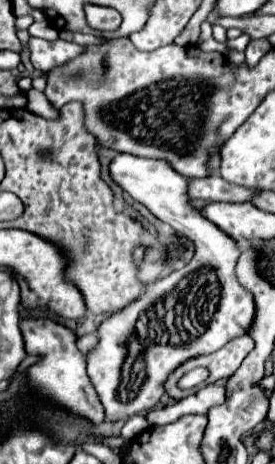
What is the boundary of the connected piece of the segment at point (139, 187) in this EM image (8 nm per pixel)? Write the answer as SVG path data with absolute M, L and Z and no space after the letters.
M117 154L109 166L113 180L137 202L145 204L159 220L171 224L181 236L189 238L195 246L193 260L175 274L169 274L167 278L147 286L147 290L125 310L109 316L99 326L99 344L97 348L87 356L87 372L89 378L101 398L101 404L105 406L105 416L109 422L117 420L129 420L135 414L141 414L145 410L151 410L159 398L163 396L163 382L167 376L185 360L201 354L211 354L225 346L229 340L243 336L251 330L251 324L255 320L255 298L251 292L247 292L237 276L235 276L235 264L241 254L239 244L219 230L219 226L213 226L211 220L203 218L199 208L193 206L187 186L189 180L177 174L167 162L163 160L149 160L139 158L133 154Z

